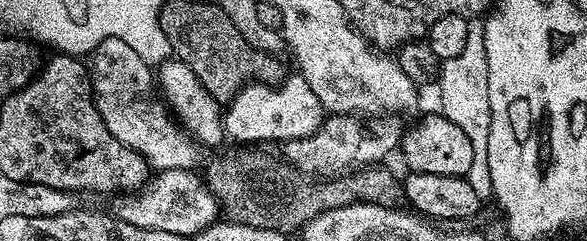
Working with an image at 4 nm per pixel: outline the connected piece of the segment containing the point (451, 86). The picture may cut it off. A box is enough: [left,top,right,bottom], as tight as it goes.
[439,18,493,200]

